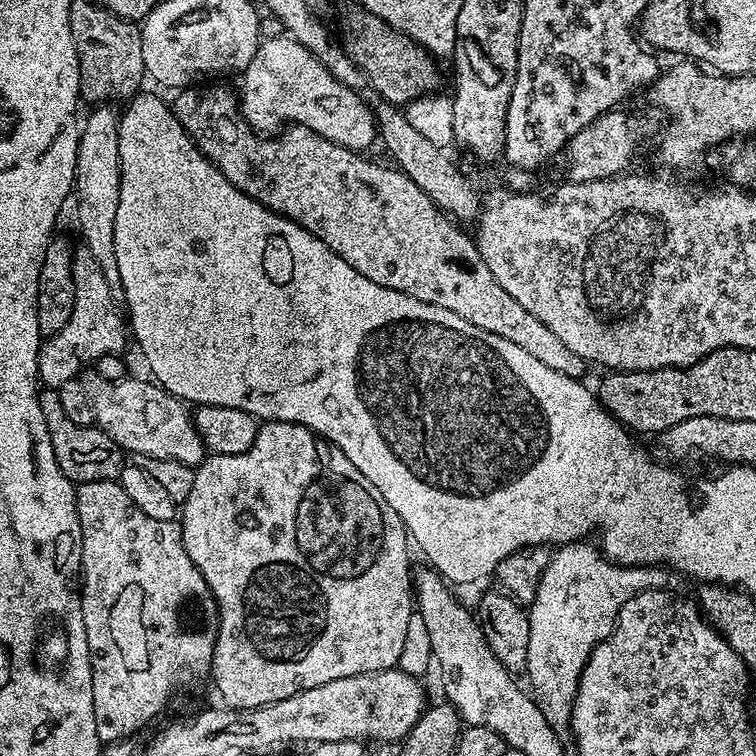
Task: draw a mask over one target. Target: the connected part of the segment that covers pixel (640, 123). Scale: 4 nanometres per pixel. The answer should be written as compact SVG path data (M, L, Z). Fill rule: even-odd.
M624 110L603 112L590 126L578 130L564 145L564 172L571 183L590 182L591 180L608 180L619 176L624 168L636 156L636 151L656 132L656 120L652 116L639 116L632 112L627 116Z

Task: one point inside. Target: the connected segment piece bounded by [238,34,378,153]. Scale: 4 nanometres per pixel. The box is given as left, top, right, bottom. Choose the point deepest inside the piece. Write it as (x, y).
(284, 81)

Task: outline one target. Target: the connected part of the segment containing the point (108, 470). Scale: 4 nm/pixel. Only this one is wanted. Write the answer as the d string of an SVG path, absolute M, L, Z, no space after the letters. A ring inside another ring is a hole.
M44 388L43 391L39 393L39 398L40 405L42 406L42 414L46 418L50 442L54 446L54 454L60 464L62 474L66 474L69 481L75 482L77 485L85 484L86 482L98 482L99 480L119 481L126 463L126 453L124 449L119 448L101 428L95 426L87 428L86 426L78 426L74 422L70 422L70 418L66 418L66 413L62 410L60 393L57 389Z

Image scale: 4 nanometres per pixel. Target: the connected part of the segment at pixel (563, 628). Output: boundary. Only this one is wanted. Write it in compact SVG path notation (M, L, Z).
M592 542L561 544L548 557L538 590L527 609L530 650L526 650L526 677L546 714L546 722L563 733L572 719L572 699L588 655L614 630L618 614L634 594L664 588L659 571L612 563Z

